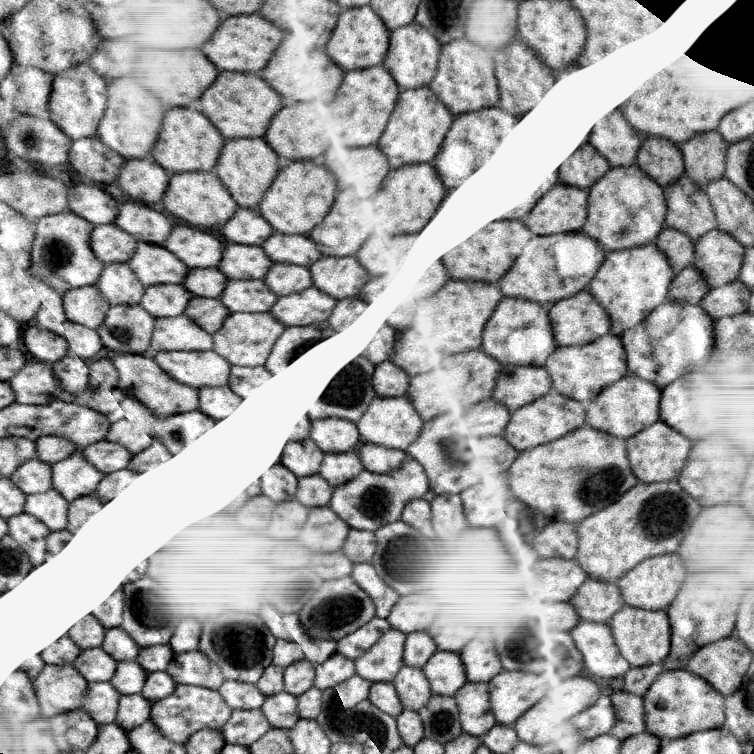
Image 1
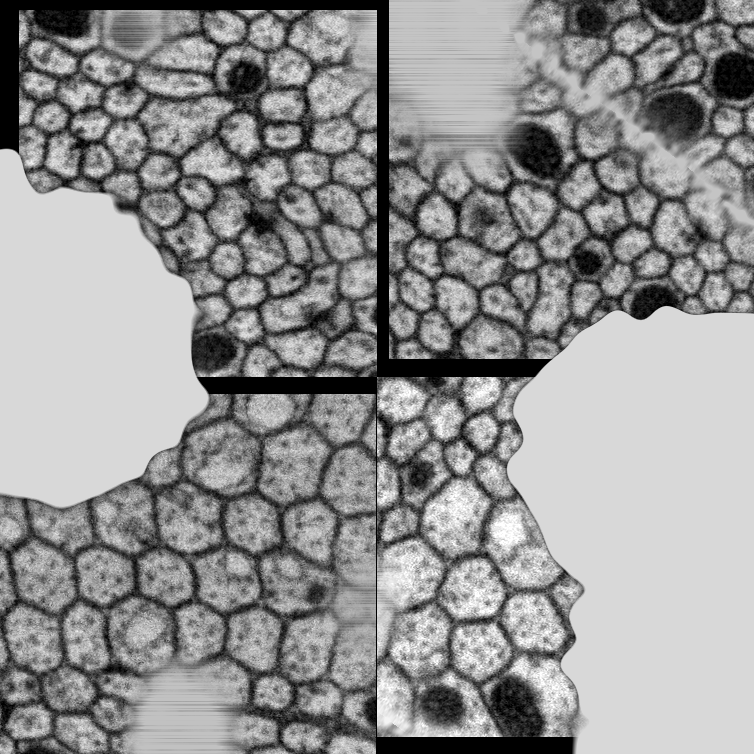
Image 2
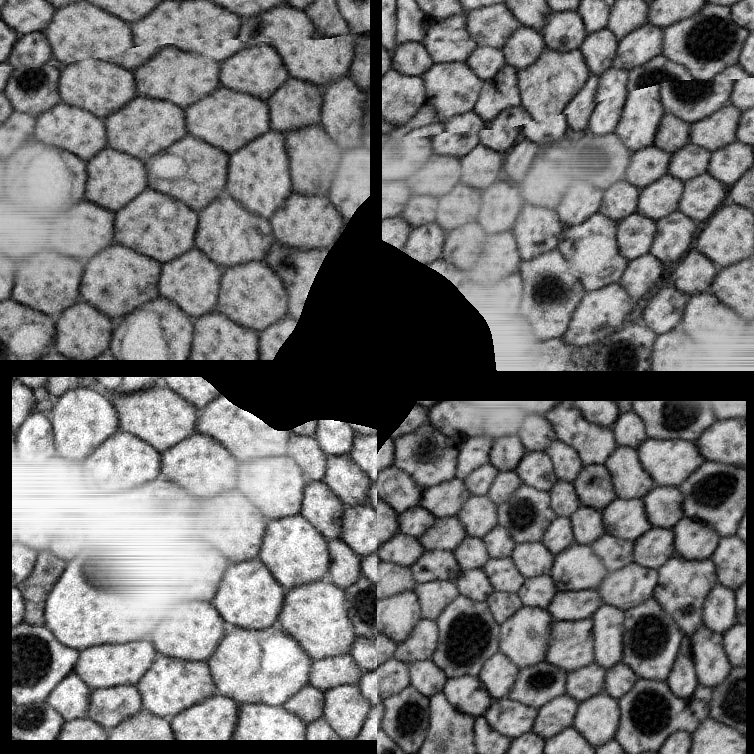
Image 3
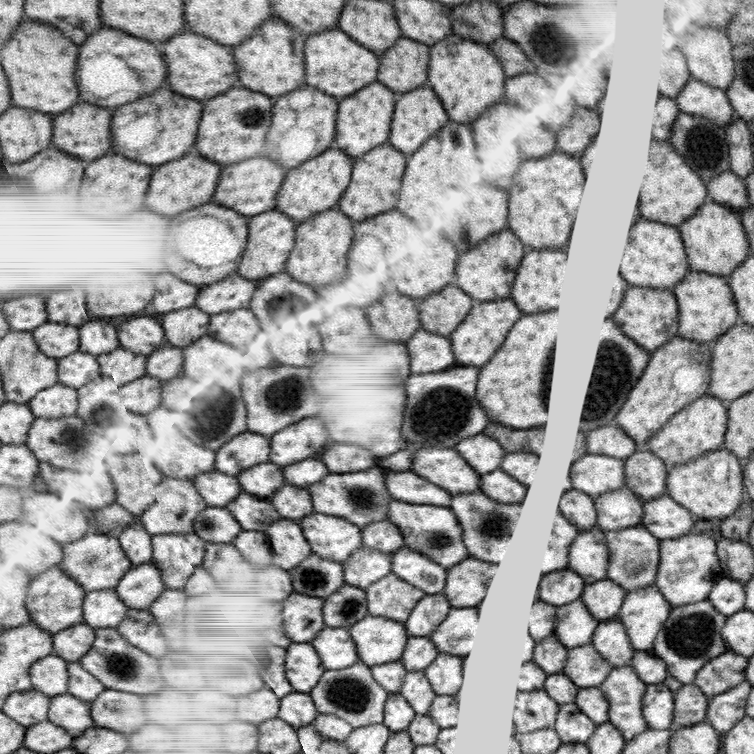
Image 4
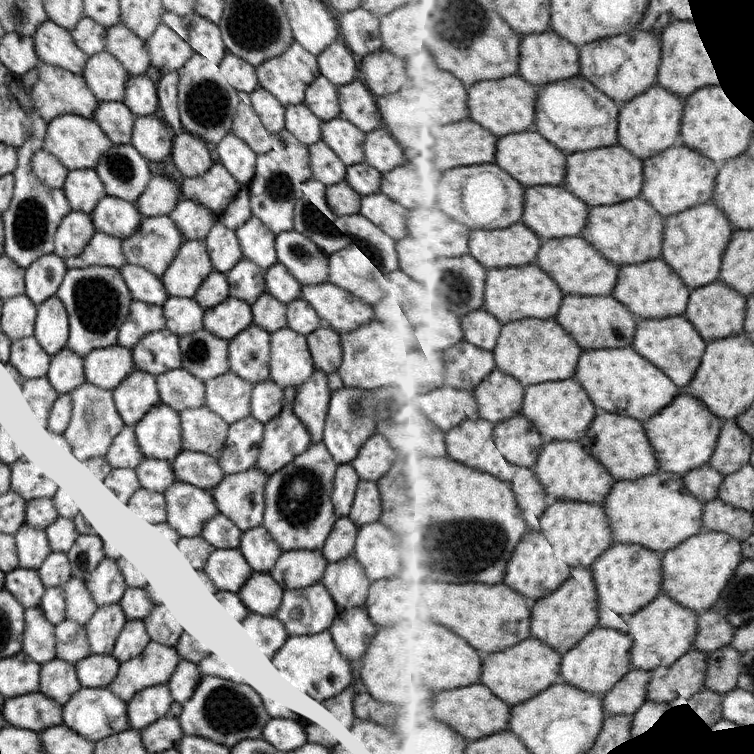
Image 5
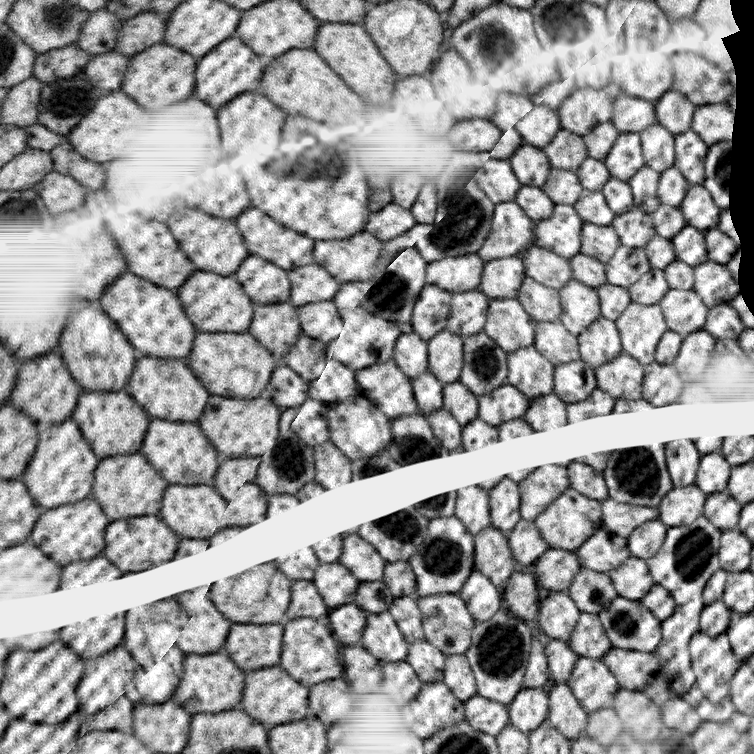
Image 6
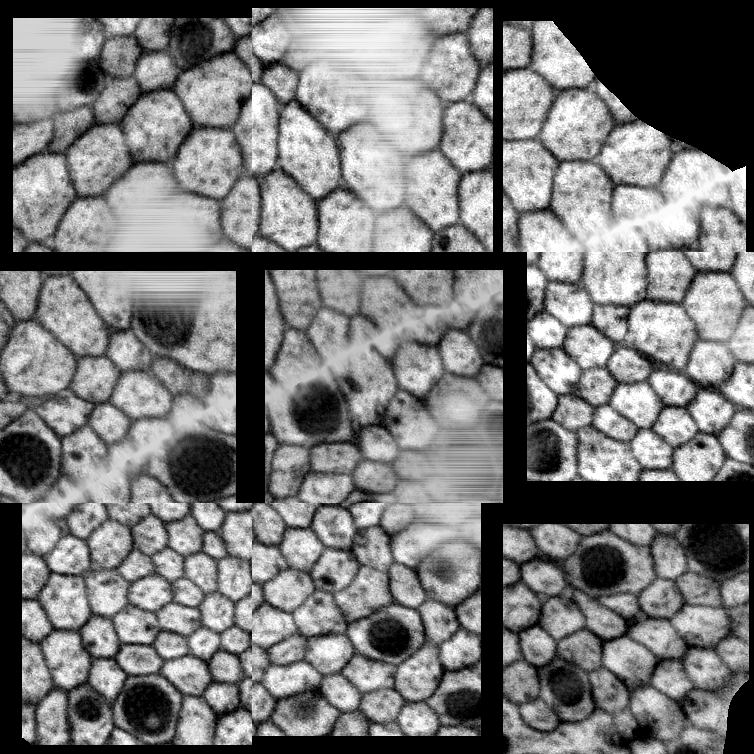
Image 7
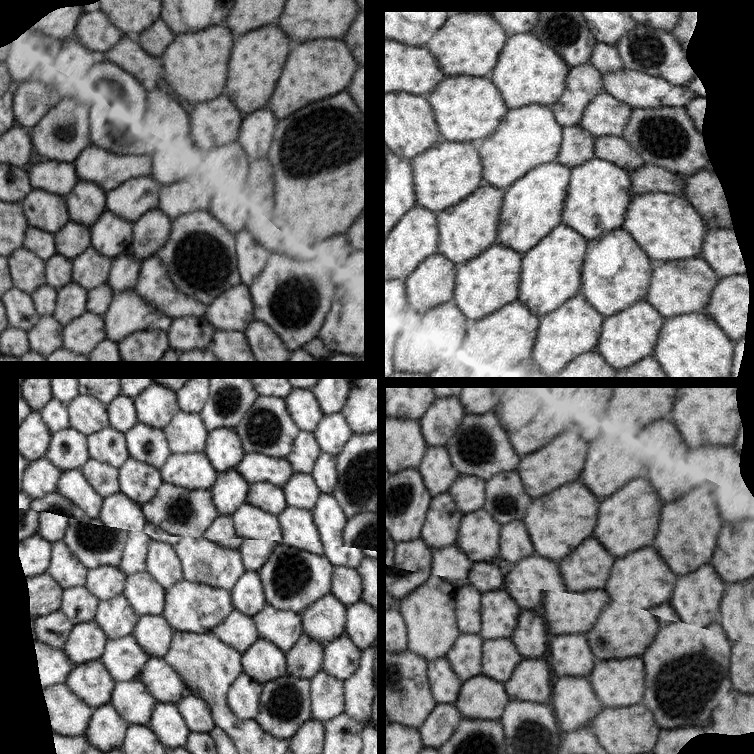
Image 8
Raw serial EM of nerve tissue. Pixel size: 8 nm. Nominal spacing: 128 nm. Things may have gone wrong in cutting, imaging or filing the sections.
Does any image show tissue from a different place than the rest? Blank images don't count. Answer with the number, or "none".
none

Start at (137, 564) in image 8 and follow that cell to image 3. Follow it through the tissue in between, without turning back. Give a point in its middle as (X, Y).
(391, 676)

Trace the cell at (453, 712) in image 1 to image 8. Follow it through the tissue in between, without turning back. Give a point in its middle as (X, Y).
(73, 238)

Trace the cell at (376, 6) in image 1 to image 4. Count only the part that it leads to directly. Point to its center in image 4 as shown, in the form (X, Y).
(227, 7)

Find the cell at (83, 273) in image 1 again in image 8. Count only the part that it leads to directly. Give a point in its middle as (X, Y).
(481, 697)

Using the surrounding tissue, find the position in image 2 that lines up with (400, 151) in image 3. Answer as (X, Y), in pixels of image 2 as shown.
(334, 243)

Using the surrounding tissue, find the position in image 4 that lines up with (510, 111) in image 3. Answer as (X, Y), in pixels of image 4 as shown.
(104, 501)

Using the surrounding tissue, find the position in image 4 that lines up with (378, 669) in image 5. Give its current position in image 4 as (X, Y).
(703, 498)

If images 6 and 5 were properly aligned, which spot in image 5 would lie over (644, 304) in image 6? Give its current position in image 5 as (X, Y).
(97, 454)

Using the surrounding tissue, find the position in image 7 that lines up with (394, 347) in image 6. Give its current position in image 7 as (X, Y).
(371, 428)

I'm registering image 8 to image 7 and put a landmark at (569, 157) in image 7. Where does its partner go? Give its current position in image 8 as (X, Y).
(674, 421)

